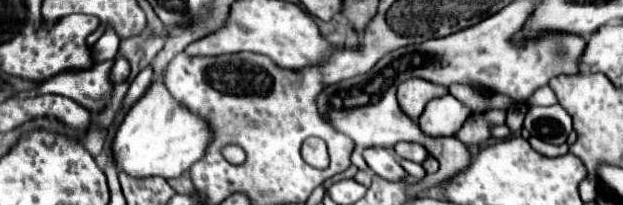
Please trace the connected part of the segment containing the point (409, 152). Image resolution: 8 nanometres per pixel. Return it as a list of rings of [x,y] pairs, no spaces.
[[[400,142],[400,144],[394,146],[394,150],[396,150],[396,154],[400,158],[406,158],[406,160],[412,160],[412,162],[418,162],[418,164],[422,164],[426,160],[426,156],[428,156],[424,146],[418,146],[418,142],[416,144],[414,142],[406,142],[406,144]]]

